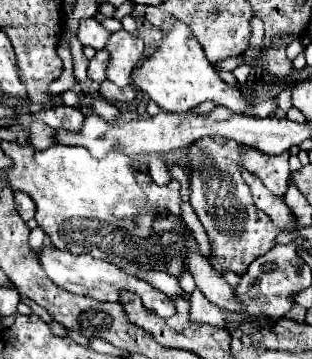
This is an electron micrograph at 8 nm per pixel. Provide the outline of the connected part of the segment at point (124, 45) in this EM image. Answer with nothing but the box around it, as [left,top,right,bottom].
[105,30,143,86]

